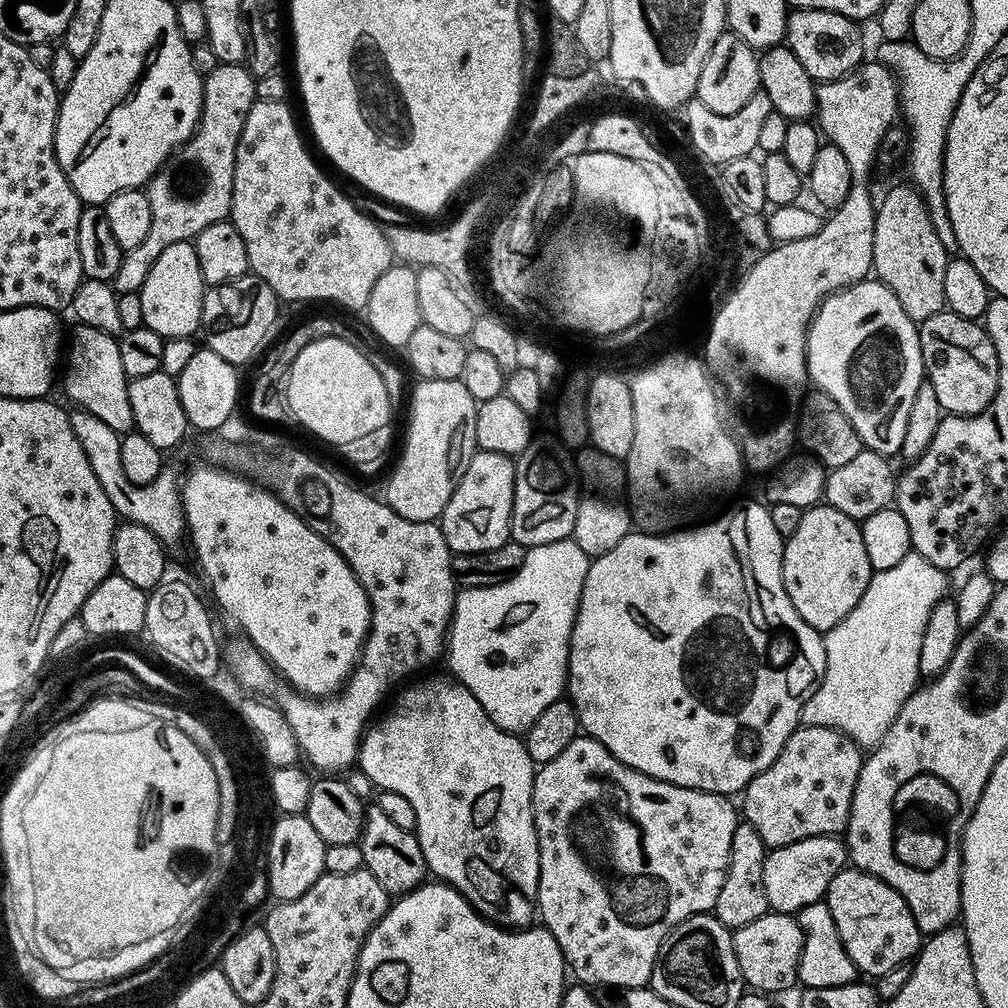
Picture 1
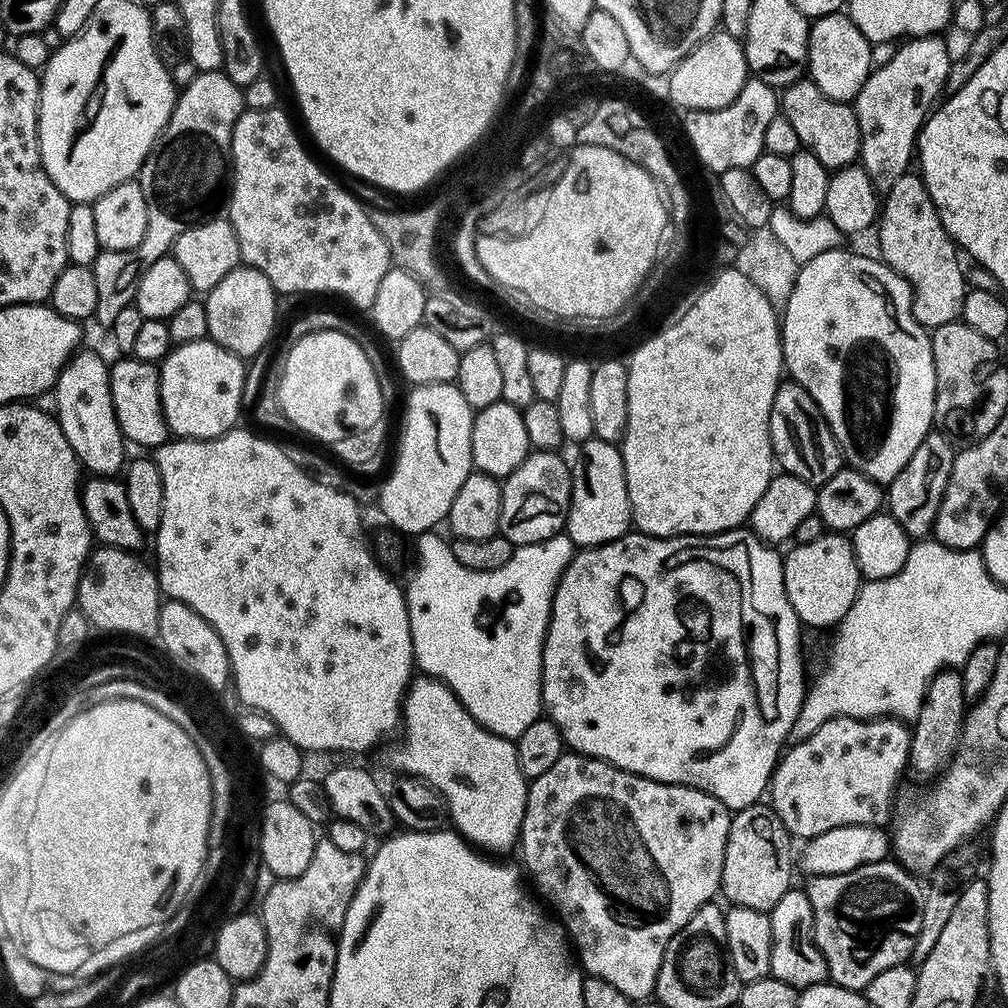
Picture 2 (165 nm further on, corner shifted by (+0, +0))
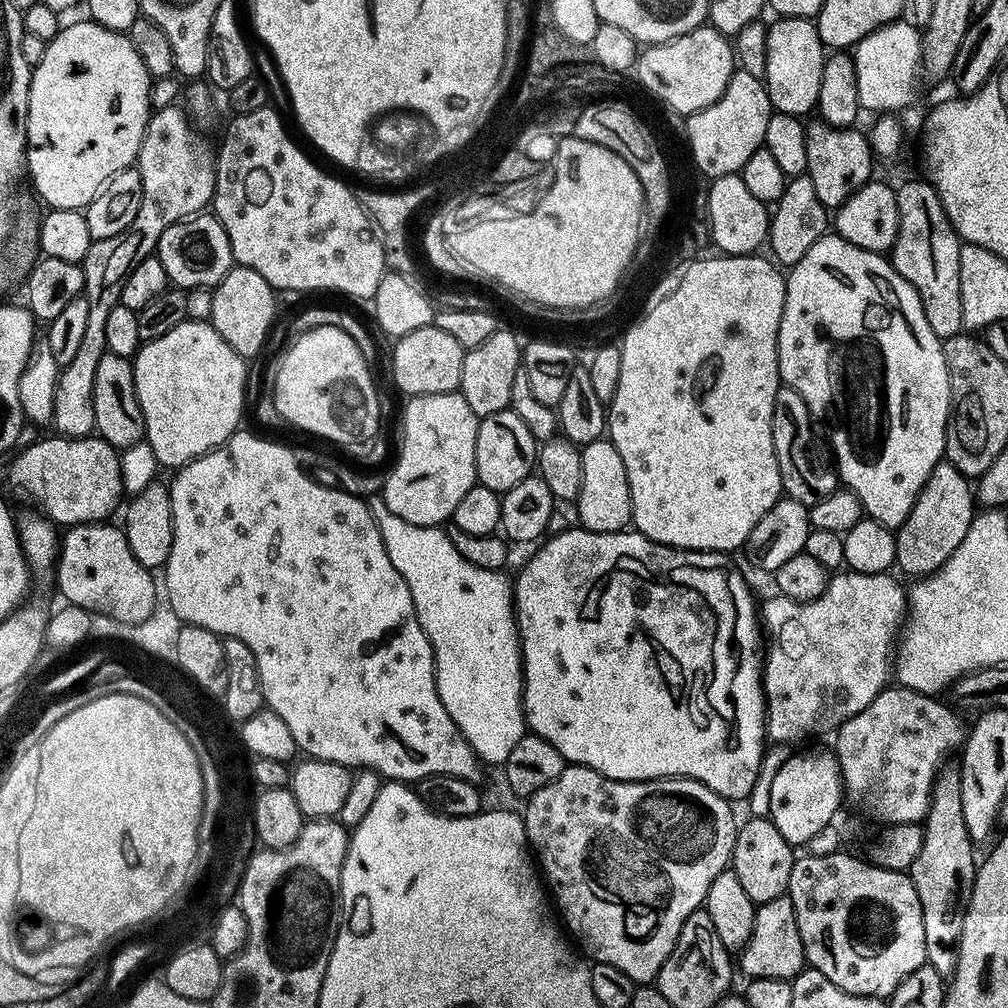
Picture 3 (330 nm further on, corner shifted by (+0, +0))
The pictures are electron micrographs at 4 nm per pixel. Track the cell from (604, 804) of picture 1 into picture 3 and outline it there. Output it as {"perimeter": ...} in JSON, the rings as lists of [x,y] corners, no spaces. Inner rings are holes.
{"perimeter":[[[584,764],[565,766],[562,774],[558,774],[558,778],[554,778],[554,782],[550,782],[550,786],[542,786],[542,790],[527,797],[525,804],[528,805],[522,808],[522,815],[528,843],[534,853],[535,863],[546,881],[547,891],[562,917],[563,927],[570,933],[571,939],[579,945],[585,957],[593,956],[591,959],[595,963],[615,966],[617,970],[622,970],[622,974],[626,974],[626,978],[633,980],[637,986],[652,984],[660,972],[662,962],[666,962],[666,958],[670,958],[670,950],[674,950],[674,946],[678,942],[678,934],[682,930],[686,918],[690,918],[690,914],[697,912],[703,905],[706,894],[710,890],[710,882],[714,882],[714,878],[718,878],[718,874],[722,874],[729,867],[738,831],[738,819],[736,820],[735,814],[732,813],[733,805],[723,796],[696,780],[687,778],[615,780],[609,776],[603,776],[598,770],[587,768]]]}

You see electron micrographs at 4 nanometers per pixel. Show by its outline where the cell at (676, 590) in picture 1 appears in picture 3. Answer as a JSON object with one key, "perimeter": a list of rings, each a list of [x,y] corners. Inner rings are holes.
{"perimeter":[[[570,526],[556,536],[548,536],[540,546],[525,562],[524,569],[514,576],[516,627],[520,629],[524,665],[524,719],[531,735],[546,738],[568,764],[584,764],[615,780],[687,778],[705,784],[729,802],[747,798],[766,751],[762,620],[743,574],[732,565],[733,557],[722,552],[671,548],[635,530],[589,532],[583,526]]]}

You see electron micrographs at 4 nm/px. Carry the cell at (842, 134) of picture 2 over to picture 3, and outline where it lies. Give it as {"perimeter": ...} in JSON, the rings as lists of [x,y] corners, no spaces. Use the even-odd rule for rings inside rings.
{"perimeter":[[[823,122],[807,125],[806,140],[806,175],[814,182],[814,191],[818,193],[818,202],[829,210],[835,210],[844,205],[859,188],[873,179],[872,141],[867,135],[859,132],[859,127],[836,128]]]}

